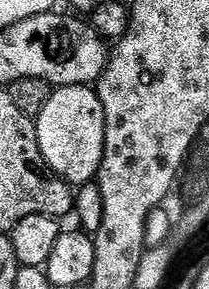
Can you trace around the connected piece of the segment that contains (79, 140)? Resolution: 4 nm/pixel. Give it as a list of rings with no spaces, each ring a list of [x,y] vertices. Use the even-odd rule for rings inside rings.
[[[60,87],[51,90],[48,105],[44,105],[36,117],[36,126],[40,153],[52,171],[75,184],[90,183],[93,179],[95,182],[99,178],[106,158],[106,114],[102,98],[93,88]]]

